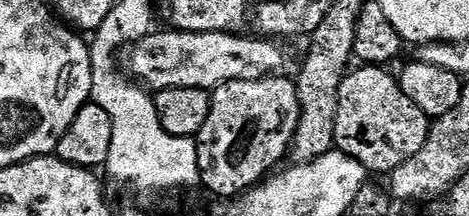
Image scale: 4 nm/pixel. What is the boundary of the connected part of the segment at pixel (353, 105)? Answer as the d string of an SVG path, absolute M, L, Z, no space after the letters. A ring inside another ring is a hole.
M357 66L343 78L335 118L335 148L358 160L370 173L392 174L407 158L415 158L427 142L430 127L429 115L403 94L398 77L384 67Z

